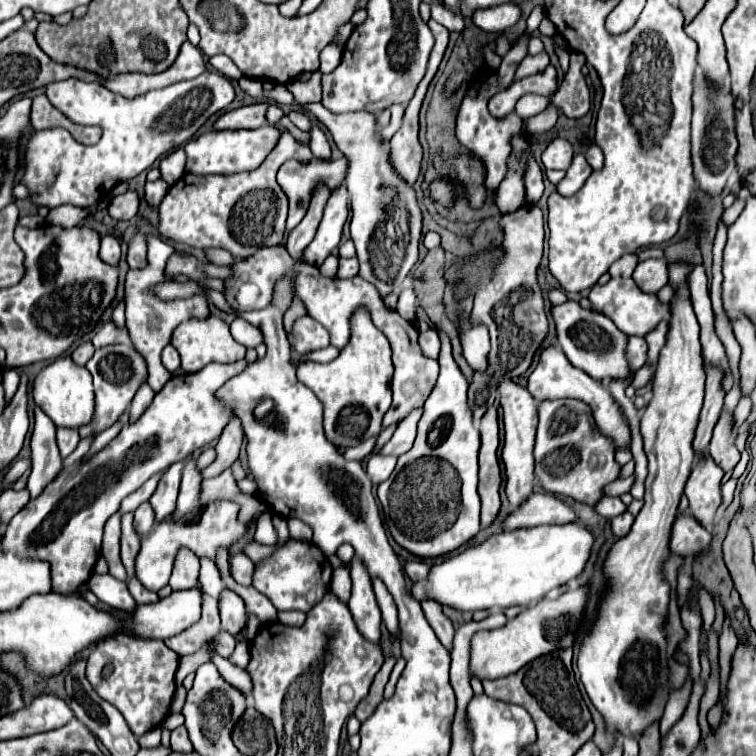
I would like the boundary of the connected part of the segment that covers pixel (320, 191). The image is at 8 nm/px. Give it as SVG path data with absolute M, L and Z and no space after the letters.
M322 182L314 188L314 194L310 198L310 206L308 206L308 212L306 216L302 218L302 222L290 230L288 234L288 244L286 244L286 250L292 254L294 260L300 260L300 254L302 250L308 246L308 242L314 238L316 230L318 230L318 224L322 220L322 212L324 212L324 206L326 206L326 200L330 196L330 188Z

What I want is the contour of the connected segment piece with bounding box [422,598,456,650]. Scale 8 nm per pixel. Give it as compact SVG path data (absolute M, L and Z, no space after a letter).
M426 598L422 602L422 610L426 614L426 620L428 624L432 626L432 630L436 632L438 640L442 642L442 646L446 650L452 650L452 640L454 640L454 626L452 626L452 620L442 612L442 606L438 602L434 602L432 598Z

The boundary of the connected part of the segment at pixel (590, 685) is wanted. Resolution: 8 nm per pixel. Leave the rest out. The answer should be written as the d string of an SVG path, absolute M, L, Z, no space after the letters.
M670 264L670 284L676 286L676 298L672 300L674 314L670 318L668 342L660 352L656 368L654 398L640 422L644 452L648 456L644 508L636 516L632 530L612 546L606 558L604 572L610 588L578 656L580 680L592 704L602 714L606 728L614 734L630 734L636 738L640 738L648 726L660 722L672 694L666 656L670 584L664 576L664 562L672 554L672 524L692 472L692 438L704 400L706 374L702 370L698 322L686 290L686 270L690 270L690 266Z

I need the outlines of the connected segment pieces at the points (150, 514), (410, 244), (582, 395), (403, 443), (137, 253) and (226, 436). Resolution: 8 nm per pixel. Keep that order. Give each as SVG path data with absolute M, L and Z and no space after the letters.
M150 502L140 504L140 508L134 512L134 530L138 536L144 536L150 532L154 524L154 510L150 506Z
M306 104L304 110L316 116L330 130L338 150L348 158L346 188L350 192L350 210L352 210L350 236L360 260L358 276L374 284L380 290L380 296L388 296L396 286L402 284L402 280L414 270L418 262L418 244L422 236L422 210L416 200L416 190L390 164L390 142L380 136L378 122L376 122L378 114L364 112L364 110L352 112L348 114L348 124L346 124L346 114L334 114L326 110L322 104Z
M550 346L542 352L540 356L540 364L536 366L536 370L530 374L528 378L528 392L538 400L560 400L560 398L574 398L574 400L582 400L592 408L592 414L596 418L596 426L602 430L602 434L610 434L610 438L614 438L616 448L624 446L630 442L630 428L628 422L622 418L622 412L618 408L618 404L612 400L612 396L602 388L600 382L594 382L586 372L574 368L568 358L564 356L562 350L558 350L556 346Z
M414 410L414 414L410 414L410 418L406 418L406 422L400 422L400 426L394 430L394 436L390 438L390 442L380 450L382 454L392 454L392 456L402 456L406 454L416 438L416 424L422 416L422 410Z
M141 233L134 236L134 240L130 242L130 248L128 248L128 264L130 268L134 270L140 270L142 266L148 264L146 260L147 244L145 236L141 236Z
M234 416L232 422L228 422L226 428L222 430L222 436L218 438L216 462L212 466L208 466L206 470L202 470L202 476L210 478L212 474L220 474L222 470L226 470L238 458L242 446L244 446L244 430L242 430L240 420Z

